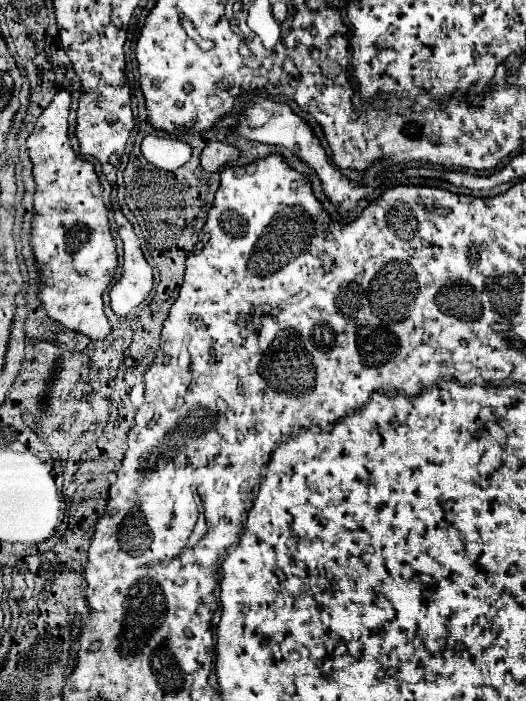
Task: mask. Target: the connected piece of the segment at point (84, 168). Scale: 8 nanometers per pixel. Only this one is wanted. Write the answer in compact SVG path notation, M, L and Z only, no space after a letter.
M56 93L52 103L36 119L34 131L26 141L36 183L30 243L40 275L38 299L50 319L92 341L102 341L110 333L102 293L114 277L118 253L96 169L82 155L74 153L70 145L68 109L70 93Z

